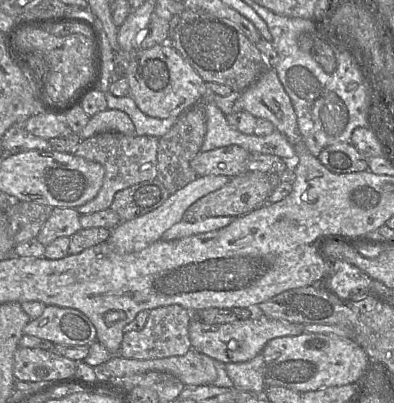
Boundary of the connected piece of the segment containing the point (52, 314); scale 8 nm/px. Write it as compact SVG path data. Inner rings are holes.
M46 305L38 318L25 325L23 333L63 345L90 345L96 341L95 326L85 314L56 305Z

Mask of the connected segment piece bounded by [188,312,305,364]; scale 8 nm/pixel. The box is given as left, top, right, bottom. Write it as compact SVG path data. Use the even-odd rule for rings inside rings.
M254 312L254 317L250 319L227 324L209 325L193 318L189 324L188 333L192 349L227 364L249 361L256 357L271 339L300 335L304 332L304 326L270 319L263 314Z

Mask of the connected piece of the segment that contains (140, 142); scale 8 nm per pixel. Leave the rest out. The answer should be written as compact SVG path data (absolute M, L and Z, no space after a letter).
M103 132L81 140L73 154L100 163L105 169L102 187L91 201L76 208L81 214L92 214L110 208L118 191L157 177L157 150L159 138L153 136L125 135L119 132Z

